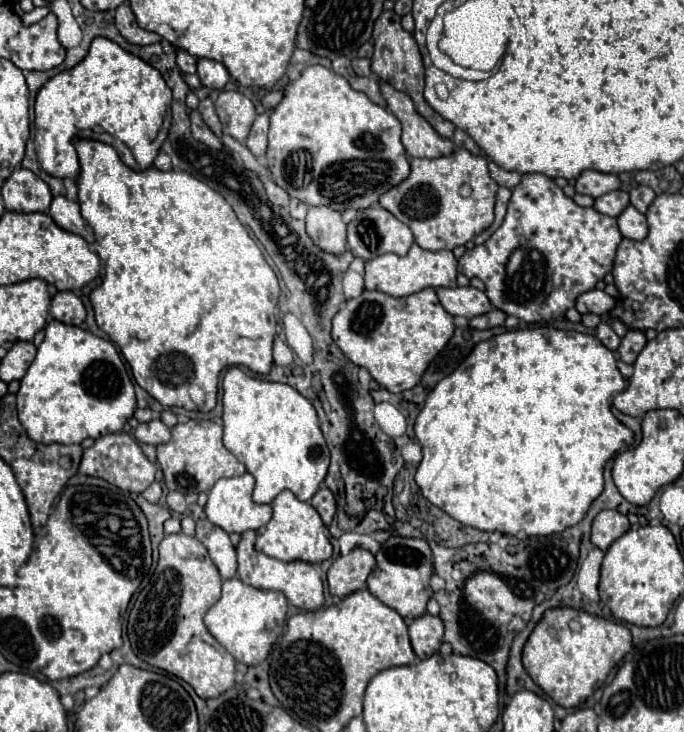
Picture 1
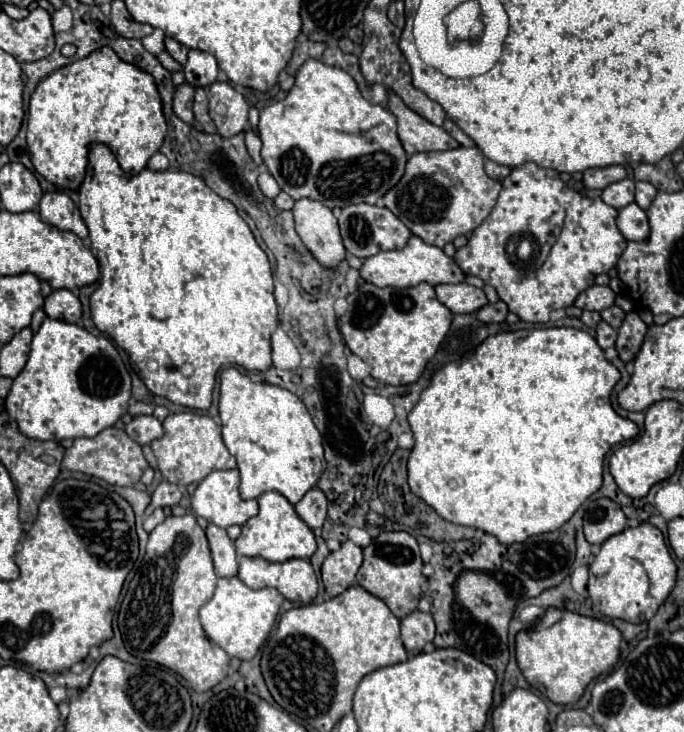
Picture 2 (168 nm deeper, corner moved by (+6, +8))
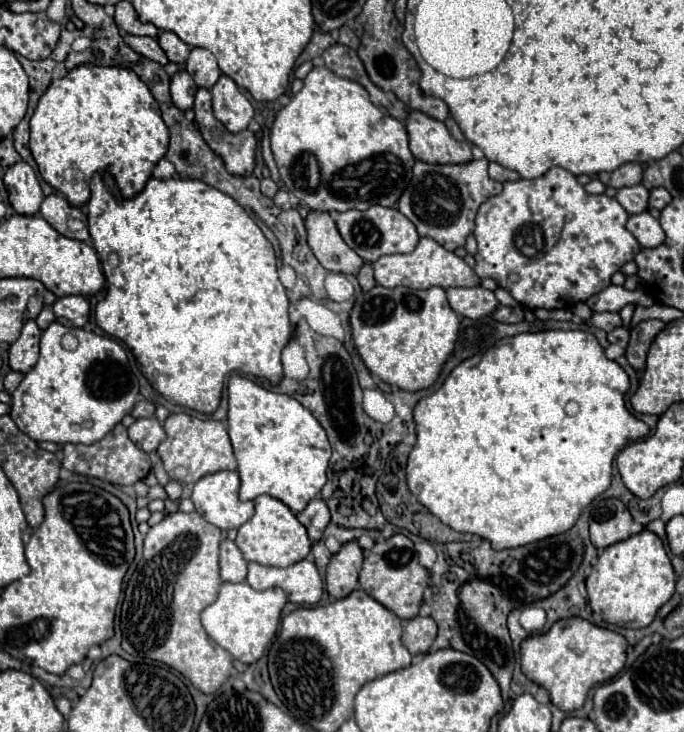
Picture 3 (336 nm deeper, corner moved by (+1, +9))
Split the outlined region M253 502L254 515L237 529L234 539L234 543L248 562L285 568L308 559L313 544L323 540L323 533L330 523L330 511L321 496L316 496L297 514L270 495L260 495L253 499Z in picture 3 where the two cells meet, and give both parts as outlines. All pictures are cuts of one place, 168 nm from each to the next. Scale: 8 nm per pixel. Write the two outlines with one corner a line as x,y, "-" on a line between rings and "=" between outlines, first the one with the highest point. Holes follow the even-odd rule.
260,495
253,499
254,515
238,528
234,543
248,562
273,567
290,567
298,561
308,559
313,543
308,538
306,529
291,511
279,499
270,495
=
316,496
303,511
296,514
296,517
304,525
308,538
313,544
323,540
323,533
330,523
330,511
322,500
321,496

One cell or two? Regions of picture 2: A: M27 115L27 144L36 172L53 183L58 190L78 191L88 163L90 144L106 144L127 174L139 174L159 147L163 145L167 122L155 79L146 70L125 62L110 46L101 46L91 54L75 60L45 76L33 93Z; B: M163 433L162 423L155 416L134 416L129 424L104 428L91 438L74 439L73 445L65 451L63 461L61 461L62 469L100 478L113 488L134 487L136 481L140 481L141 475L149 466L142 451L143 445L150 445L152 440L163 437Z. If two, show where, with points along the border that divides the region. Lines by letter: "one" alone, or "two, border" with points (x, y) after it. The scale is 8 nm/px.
A: one
B: two, border (123, 426), (122, 428), (126, 433), (141, 447)

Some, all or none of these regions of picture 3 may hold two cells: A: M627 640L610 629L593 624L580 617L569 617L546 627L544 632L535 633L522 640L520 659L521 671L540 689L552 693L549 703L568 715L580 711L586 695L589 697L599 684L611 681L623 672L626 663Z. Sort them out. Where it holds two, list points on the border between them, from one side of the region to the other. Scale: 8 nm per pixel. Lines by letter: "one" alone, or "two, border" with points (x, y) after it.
A: one

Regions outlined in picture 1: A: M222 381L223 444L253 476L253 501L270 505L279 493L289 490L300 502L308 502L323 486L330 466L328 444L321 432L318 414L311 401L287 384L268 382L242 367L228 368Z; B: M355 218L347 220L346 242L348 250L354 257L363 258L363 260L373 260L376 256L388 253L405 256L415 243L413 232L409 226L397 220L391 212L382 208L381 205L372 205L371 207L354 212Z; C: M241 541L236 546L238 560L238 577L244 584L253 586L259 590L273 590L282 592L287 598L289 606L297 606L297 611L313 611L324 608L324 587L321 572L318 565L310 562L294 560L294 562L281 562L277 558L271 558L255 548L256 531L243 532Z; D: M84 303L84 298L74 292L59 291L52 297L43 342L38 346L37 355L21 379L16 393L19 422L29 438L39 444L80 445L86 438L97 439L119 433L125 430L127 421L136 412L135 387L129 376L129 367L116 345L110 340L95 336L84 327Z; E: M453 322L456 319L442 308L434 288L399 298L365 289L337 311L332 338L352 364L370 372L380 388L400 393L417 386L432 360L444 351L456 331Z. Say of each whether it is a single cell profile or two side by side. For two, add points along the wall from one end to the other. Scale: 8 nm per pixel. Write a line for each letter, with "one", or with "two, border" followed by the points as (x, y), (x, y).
A: one
B: one
C: one
D: two, border (50, 318), (58, 319), (64, 323), (83, 326)
E: one

